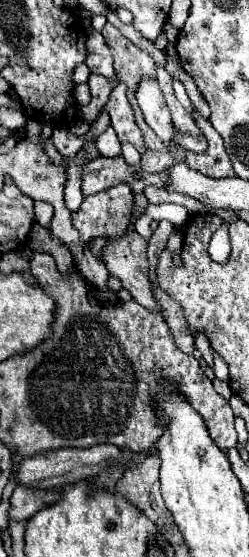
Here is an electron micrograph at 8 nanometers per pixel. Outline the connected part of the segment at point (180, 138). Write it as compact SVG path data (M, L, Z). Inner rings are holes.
M176 132L176 136L174 136L174 144L182 146L184 150L196 152L196 154L202 154L208 148L204 136L186 136L186 134L180 134L180 132Z

